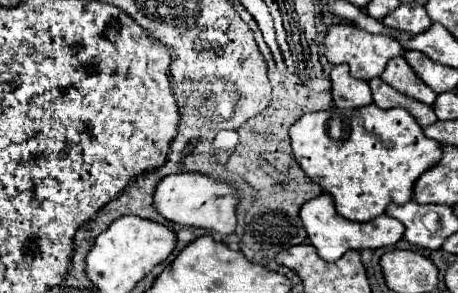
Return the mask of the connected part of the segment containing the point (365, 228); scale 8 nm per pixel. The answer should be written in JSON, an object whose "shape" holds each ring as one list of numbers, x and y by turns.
{"shape":[[320,194,320,196,304,202,302,210,300,210,300,218,302,218,304,230,308,232,310,244,316,248,318,256,326,262,336,262,348,250,394,246,404,234,404,226,396,218,390,218,386,214,382,214,382,216,370,220,370,222,350,222,350,220,342,218,336,212,334,200,332,200,330,194]]}

